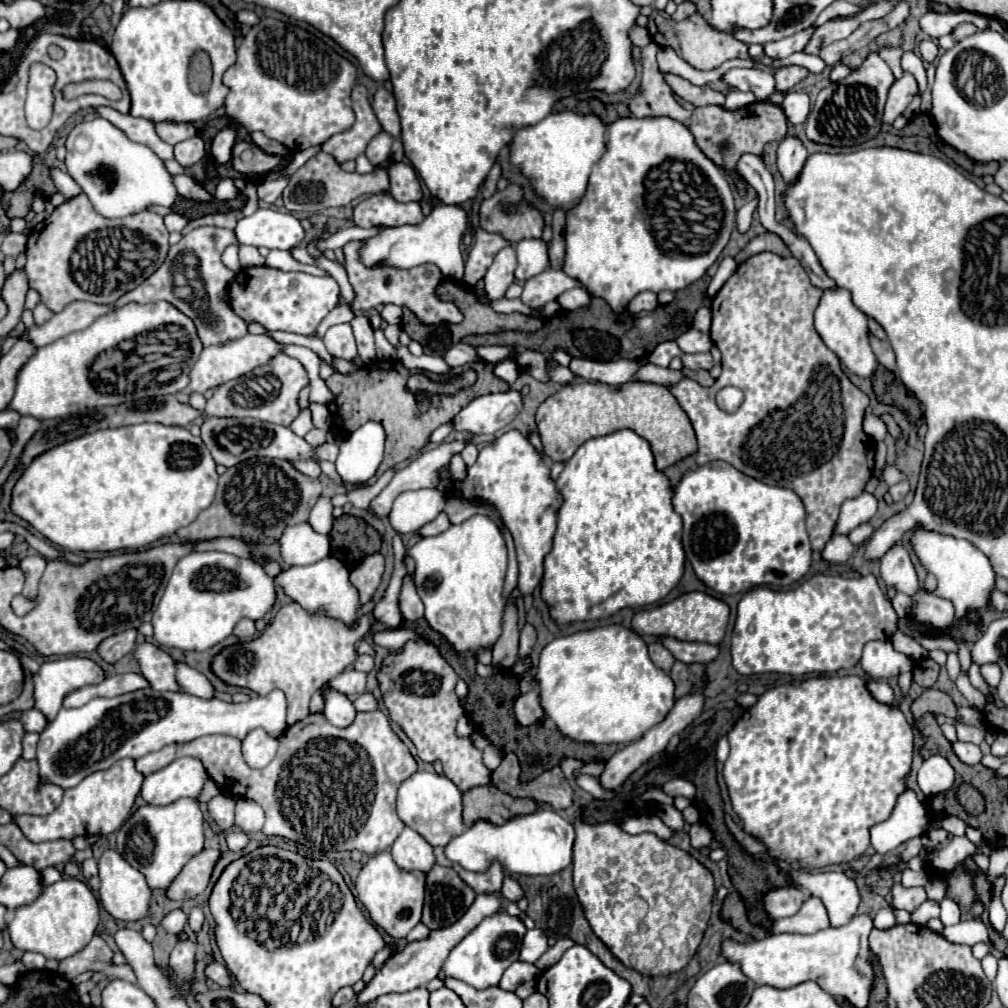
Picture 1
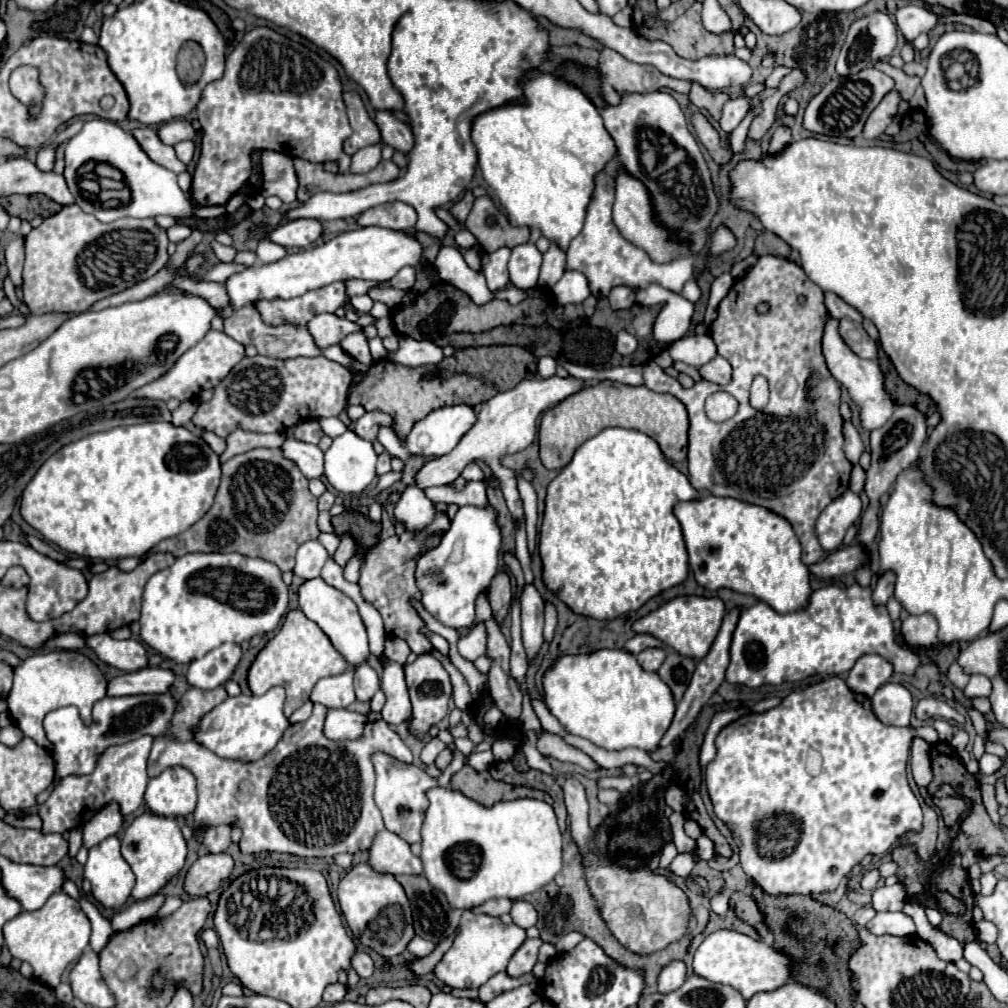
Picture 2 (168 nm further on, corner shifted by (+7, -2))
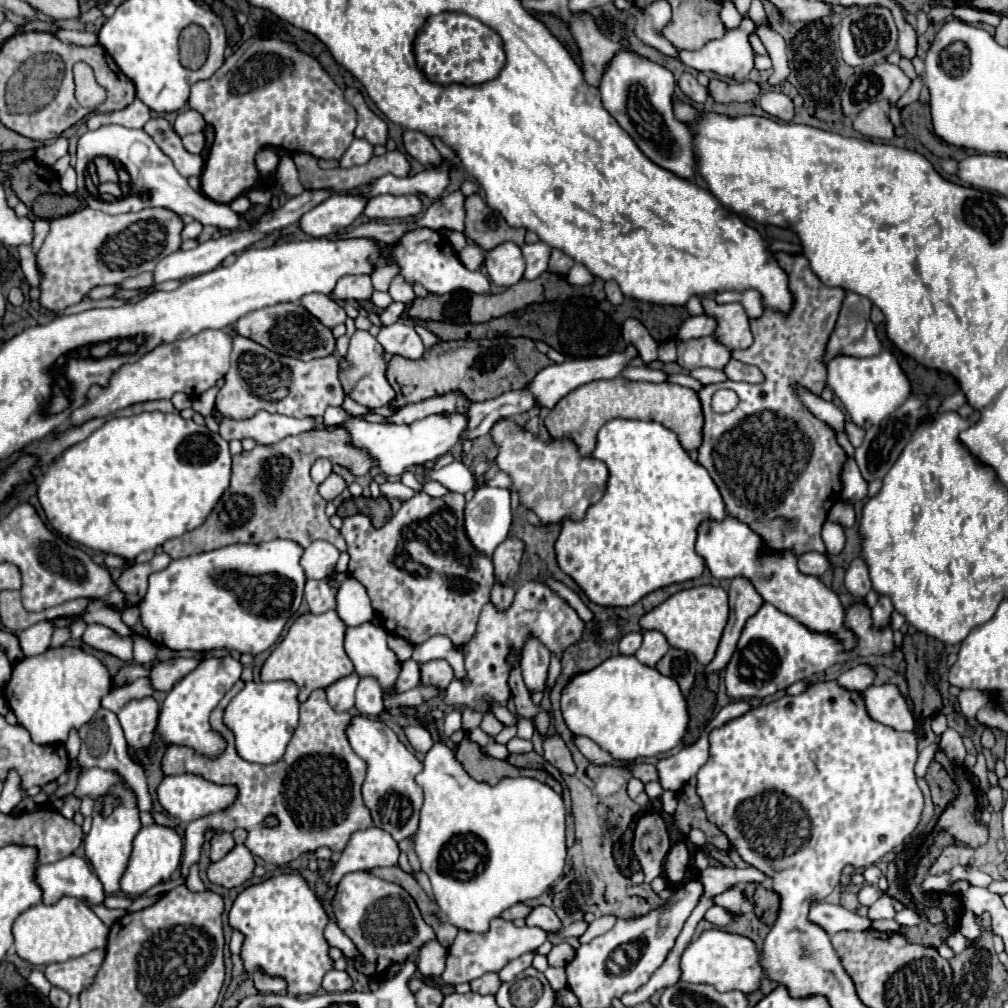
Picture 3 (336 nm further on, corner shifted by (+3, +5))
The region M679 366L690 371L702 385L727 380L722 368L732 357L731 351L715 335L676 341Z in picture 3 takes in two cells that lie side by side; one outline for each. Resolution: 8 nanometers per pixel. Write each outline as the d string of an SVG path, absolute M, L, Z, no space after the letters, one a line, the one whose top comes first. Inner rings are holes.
M715 335L676 341L679 366L687 371L700 367L722 370L732 357L731 351Z
M700 367L690 371L691 377L701 382L702 385L720 383L727 380L725 373L722 370L716 370L709 367Z

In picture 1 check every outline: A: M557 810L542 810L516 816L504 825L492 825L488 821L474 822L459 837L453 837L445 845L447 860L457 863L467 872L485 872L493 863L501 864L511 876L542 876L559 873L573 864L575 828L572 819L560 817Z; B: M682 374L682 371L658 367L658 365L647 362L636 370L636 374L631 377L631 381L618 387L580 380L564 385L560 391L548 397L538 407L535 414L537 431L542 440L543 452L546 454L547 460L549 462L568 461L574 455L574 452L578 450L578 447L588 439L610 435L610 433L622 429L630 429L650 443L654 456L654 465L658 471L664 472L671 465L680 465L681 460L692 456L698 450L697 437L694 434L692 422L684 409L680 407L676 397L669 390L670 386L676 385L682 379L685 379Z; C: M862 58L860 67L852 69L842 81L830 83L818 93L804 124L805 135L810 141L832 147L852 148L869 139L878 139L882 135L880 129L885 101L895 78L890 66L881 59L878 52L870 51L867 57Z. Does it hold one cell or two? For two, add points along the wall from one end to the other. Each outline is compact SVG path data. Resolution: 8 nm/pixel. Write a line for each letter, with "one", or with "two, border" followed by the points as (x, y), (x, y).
A: one
B: two, border (631, 380), (661, 384), (668, 388)
C: one

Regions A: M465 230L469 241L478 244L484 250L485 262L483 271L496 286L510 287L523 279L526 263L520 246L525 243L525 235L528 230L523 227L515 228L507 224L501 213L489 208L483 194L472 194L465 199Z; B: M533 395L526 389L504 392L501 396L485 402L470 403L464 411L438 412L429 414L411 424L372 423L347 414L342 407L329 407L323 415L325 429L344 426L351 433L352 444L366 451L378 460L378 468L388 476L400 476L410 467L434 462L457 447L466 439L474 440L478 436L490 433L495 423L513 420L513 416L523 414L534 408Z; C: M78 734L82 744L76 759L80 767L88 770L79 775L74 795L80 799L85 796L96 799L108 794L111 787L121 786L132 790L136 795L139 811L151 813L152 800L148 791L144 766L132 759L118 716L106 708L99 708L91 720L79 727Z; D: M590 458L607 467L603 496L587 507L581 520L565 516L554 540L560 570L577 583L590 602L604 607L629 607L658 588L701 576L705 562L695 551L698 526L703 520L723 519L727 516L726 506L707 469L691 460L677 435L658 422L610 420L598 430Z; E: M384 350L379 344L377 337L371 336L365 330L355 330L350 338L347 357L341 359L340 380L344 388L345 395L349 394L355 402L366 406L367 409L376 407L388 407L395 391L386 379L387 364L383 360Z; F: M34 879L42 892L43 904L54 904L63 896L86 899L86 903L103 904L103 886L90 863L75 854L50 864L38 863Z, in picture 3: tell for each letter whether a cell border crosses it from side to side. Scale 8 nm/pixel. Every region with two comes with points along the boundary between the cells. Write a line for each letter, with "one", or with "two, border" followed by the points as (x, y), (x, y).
A: two, border (519, 246), (508, 240), (484, 251)
B: two, border (468, 409), (468, 420), (466, 429), (461, 436), (462, 440)
C: two, border (87, 768), (95, 766), (102, 769), (111, 769), (130, 788)
D: one
E: one
F: one

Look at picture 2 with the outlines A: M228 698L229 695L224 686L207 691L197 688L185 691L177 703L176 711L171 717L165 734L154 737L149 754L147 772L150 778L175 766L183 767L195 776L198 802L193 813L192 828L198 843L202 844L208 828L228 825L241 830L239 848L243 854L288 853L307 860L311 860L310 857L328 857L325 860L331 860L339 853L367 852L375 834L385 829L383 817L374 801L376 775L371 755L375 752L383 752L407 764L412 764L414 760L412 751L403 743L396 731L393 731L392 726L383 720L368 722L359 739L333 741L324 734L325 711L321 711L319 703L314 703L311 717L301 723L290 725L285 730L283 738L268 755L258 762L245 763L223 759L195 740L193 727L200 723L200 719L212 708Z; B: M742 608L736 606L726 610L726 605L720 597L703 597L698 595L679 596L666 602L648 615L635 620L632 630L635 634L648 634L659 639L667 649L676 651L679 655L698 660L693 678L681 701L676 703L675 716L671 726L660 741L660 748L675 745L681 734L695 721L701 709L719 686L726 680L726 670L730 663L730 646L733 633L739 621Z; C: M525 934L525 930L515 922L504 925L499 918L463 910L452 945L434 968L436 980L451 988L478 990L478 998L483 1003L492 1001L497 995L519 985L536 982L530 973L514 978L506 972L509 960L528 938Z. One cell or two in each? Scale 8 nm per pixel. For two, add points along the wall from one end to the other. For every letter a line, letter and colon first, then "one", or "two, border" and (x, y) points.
A: one
B: two, border (727, 611), (722, 618), (710, 649), (698, 660)
C: two, border (505, 972), (493, 974), (478, 990)

